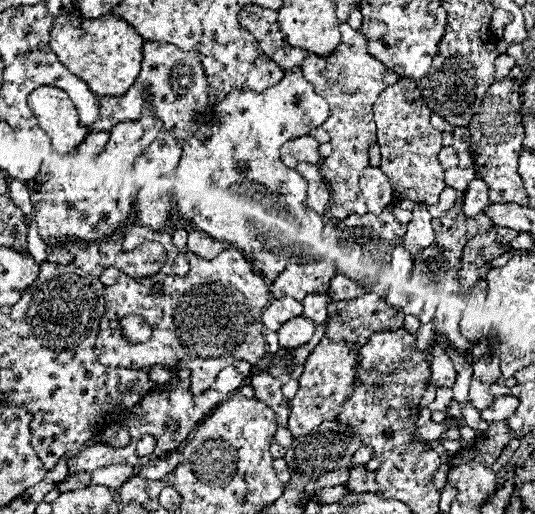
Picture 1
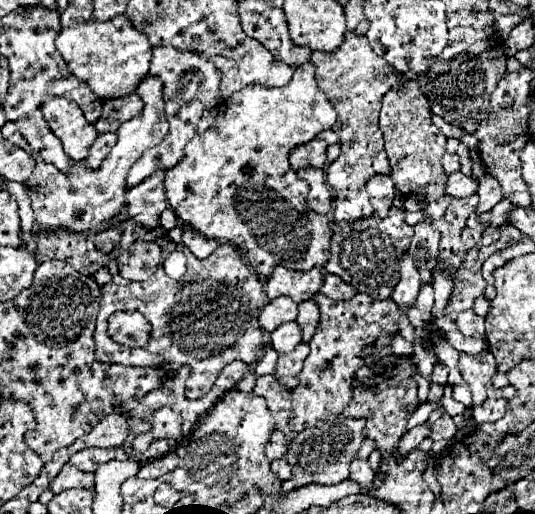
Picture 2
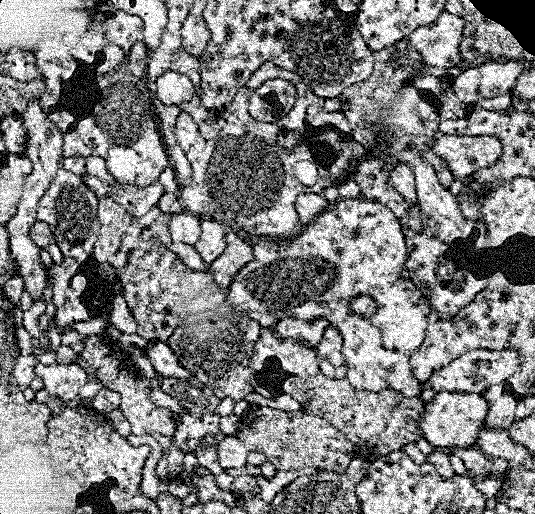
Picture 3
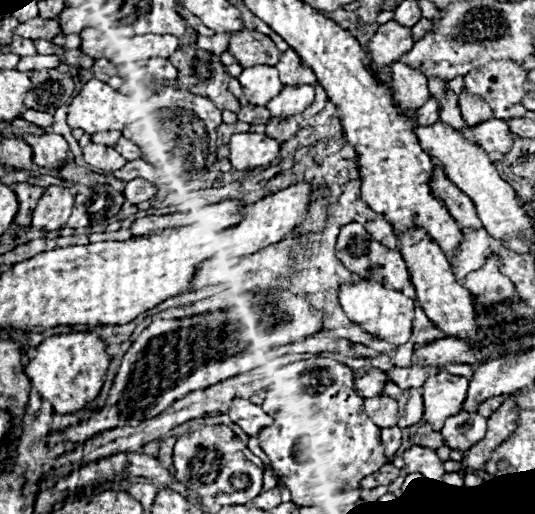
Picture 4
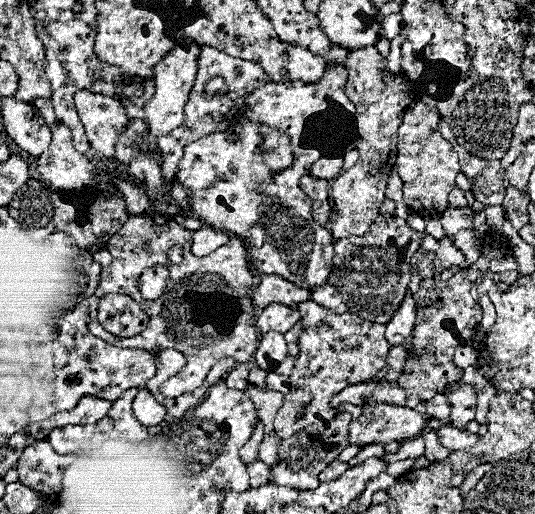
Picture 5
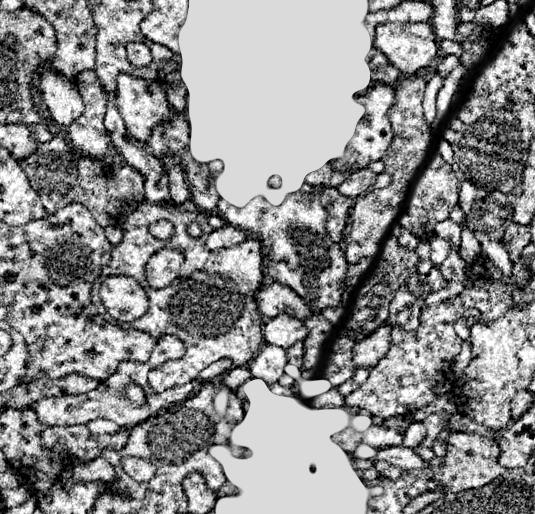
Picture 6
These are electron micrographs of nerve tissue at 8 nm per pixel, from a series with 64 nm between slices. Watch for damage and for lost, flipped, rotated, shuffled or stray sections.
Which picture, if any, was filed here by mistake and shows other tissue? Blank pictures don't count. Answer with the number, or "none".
4

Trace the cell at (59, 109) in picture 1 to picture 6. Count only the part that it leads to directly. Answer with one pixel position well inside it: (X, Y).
(143, 106)

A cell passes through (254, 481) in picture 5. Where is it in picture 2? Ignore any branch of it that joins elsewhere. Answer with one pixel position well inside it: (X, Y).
(282, 469)

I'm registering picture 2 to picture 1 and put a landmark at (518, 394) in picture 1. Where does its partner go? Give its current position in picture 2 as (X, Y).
(513, 392)

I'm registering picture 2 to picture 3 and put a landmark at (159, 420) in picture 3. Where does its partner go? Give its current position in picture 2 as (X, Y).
(463, 269)

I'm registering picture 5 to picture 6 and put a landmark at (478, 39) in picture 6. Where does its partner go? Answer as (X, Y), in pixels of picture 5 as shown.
(417, 0)

